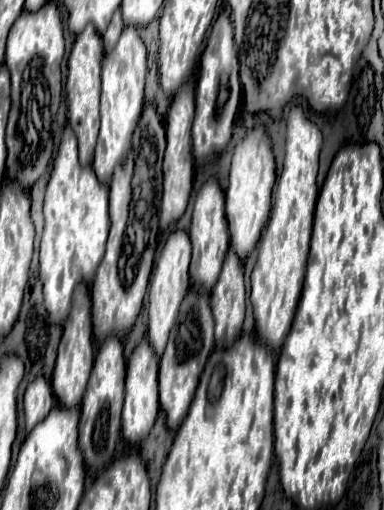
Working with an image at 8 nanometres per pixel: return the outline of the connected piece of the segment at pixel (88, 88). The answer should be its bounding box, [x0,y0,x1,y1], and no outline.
[67,25,103,167]

